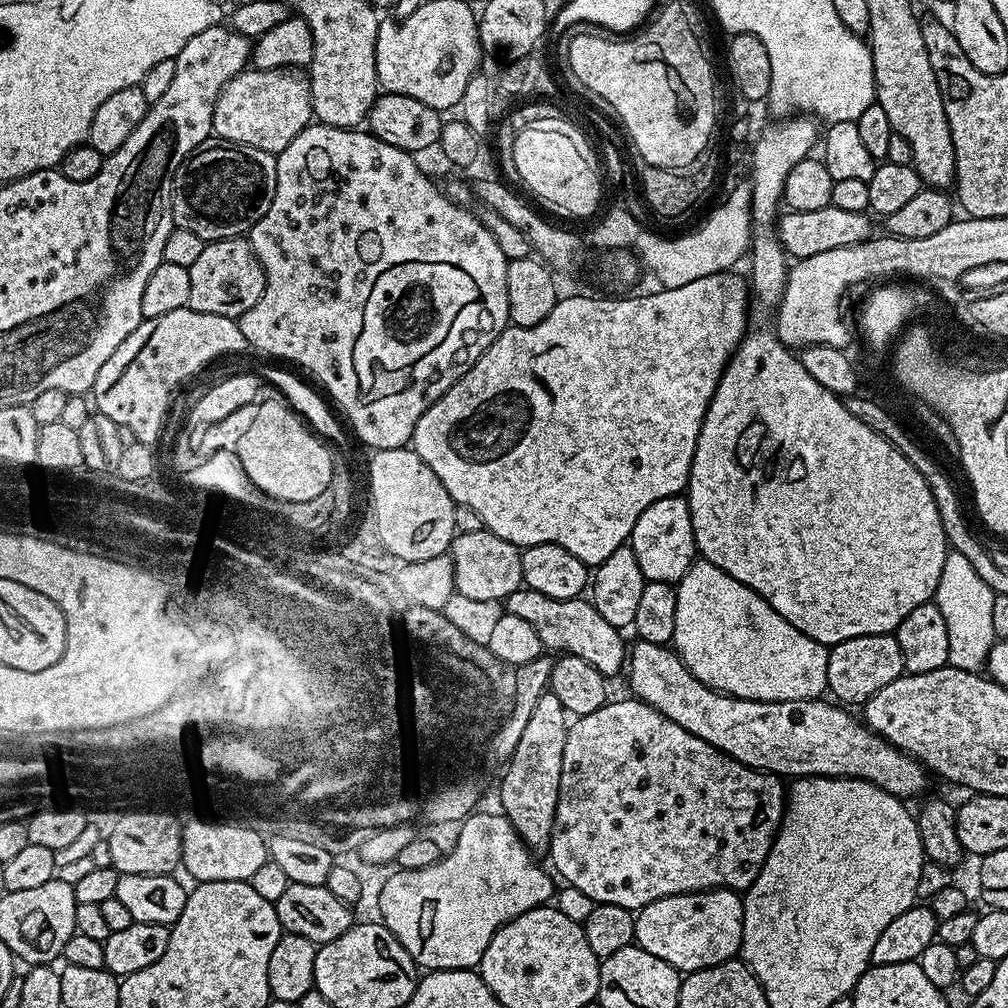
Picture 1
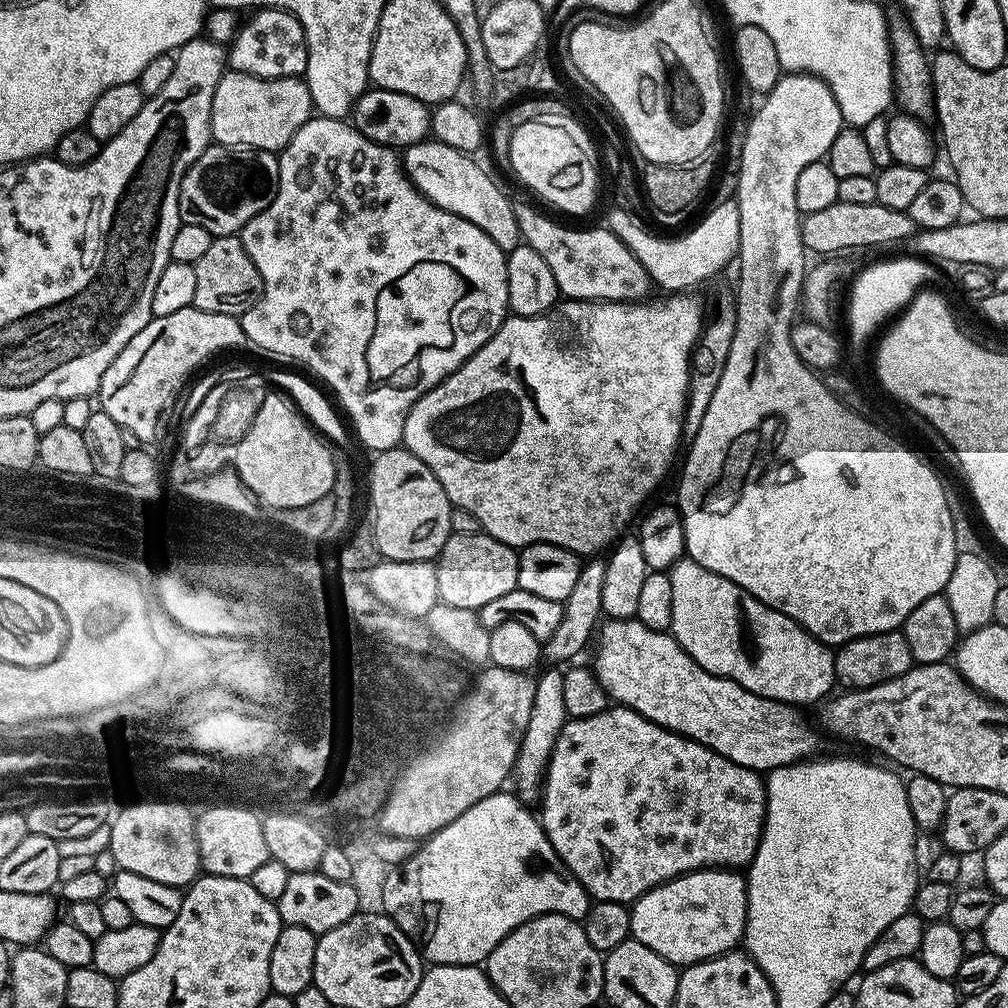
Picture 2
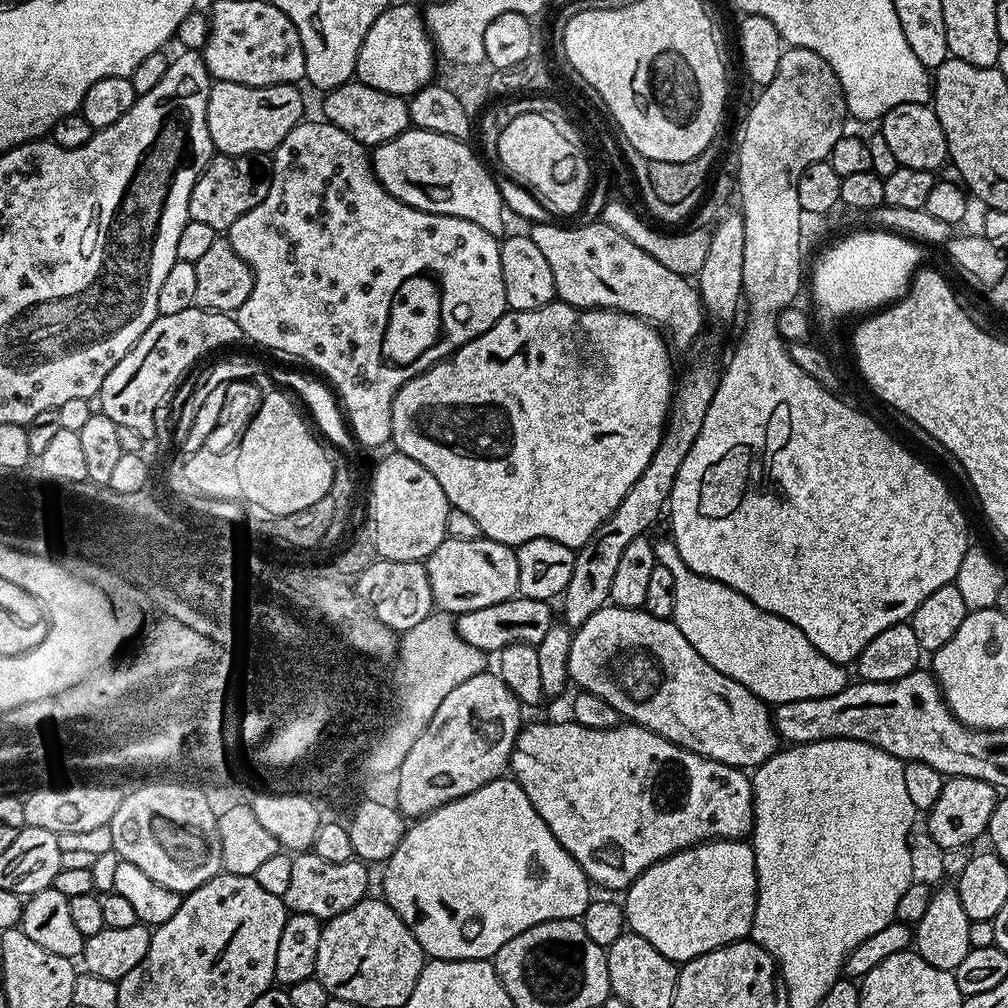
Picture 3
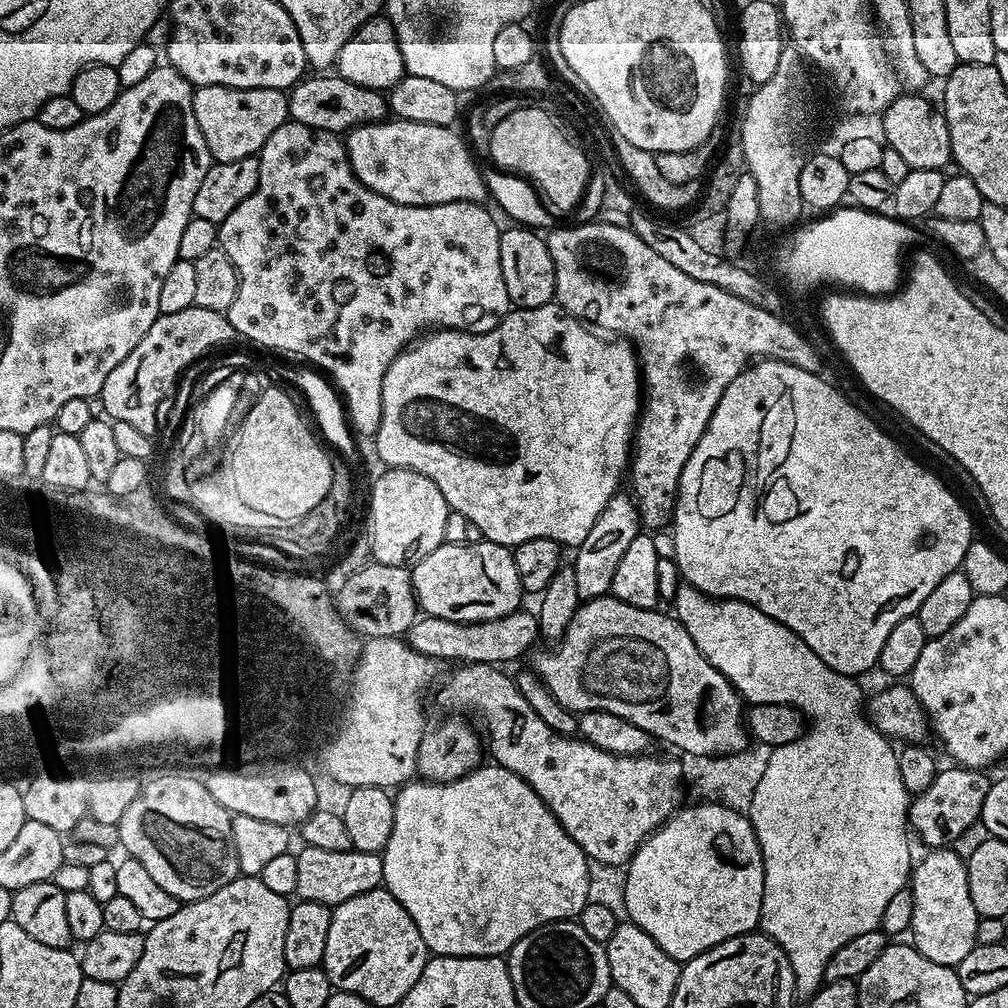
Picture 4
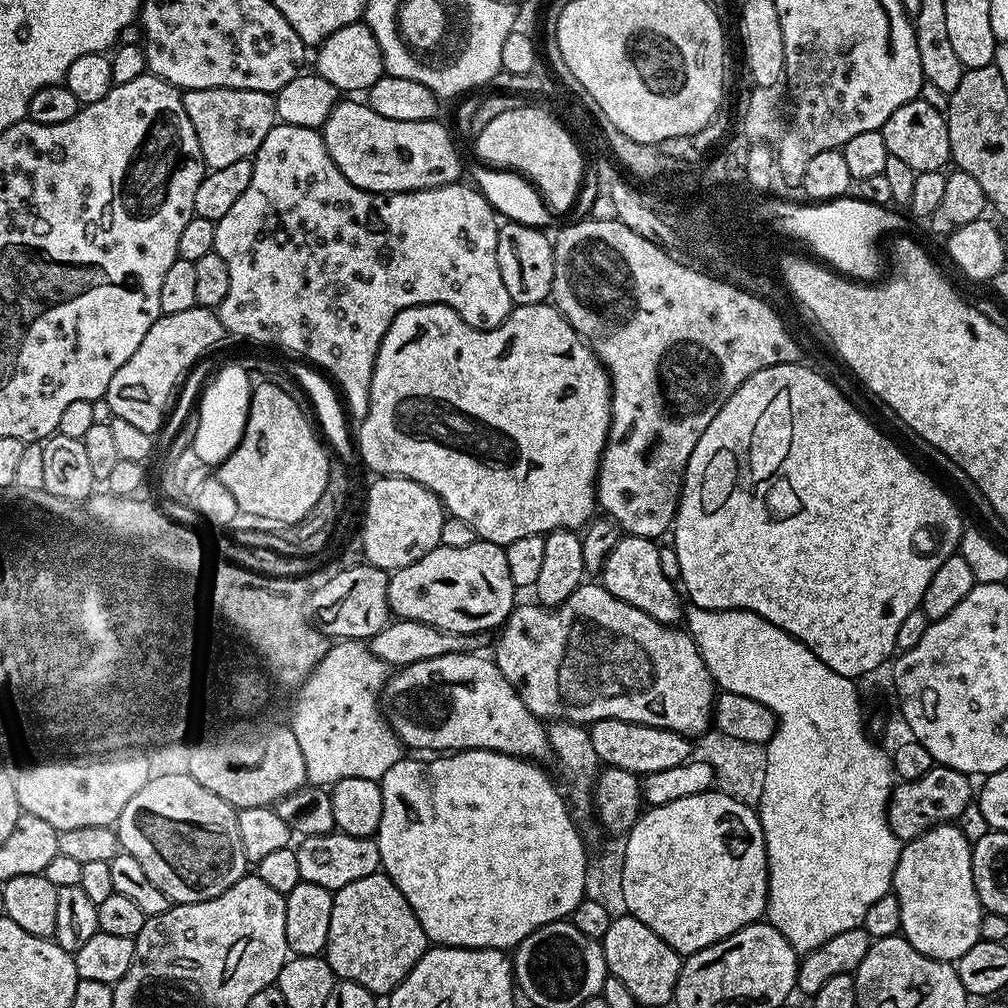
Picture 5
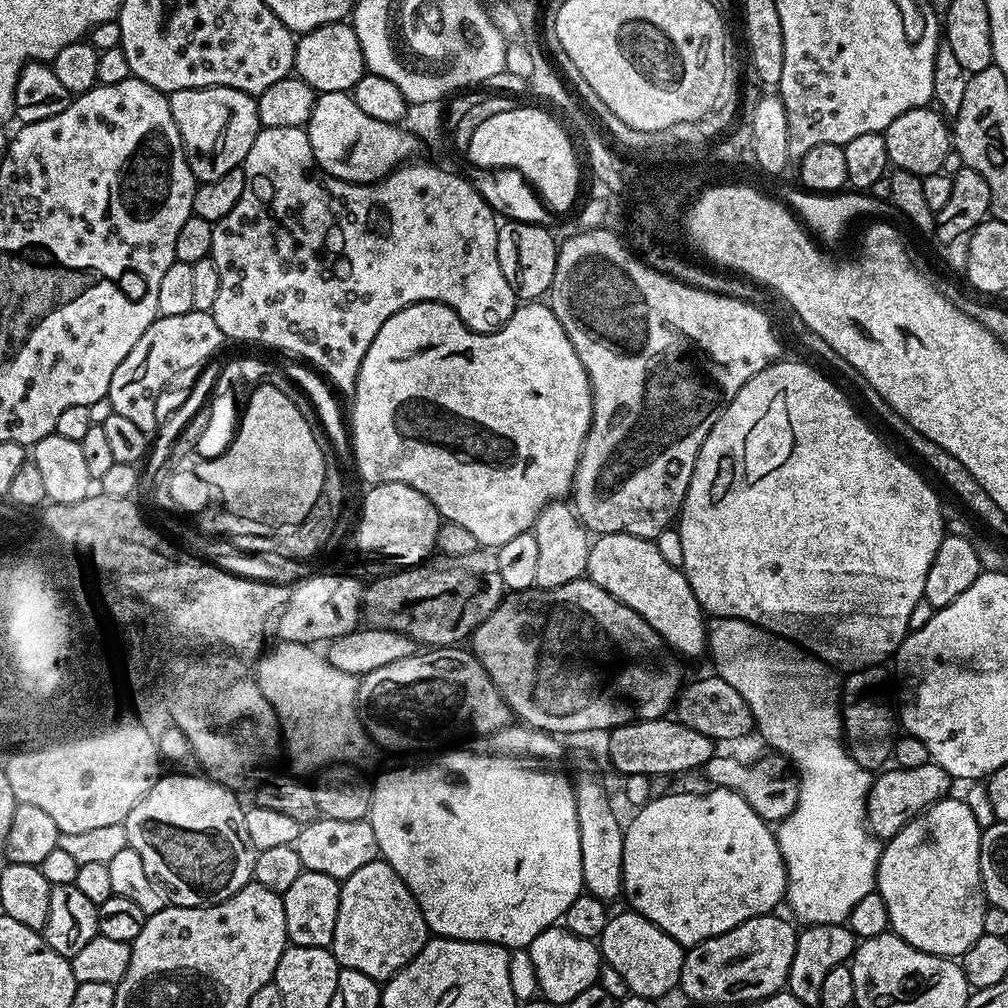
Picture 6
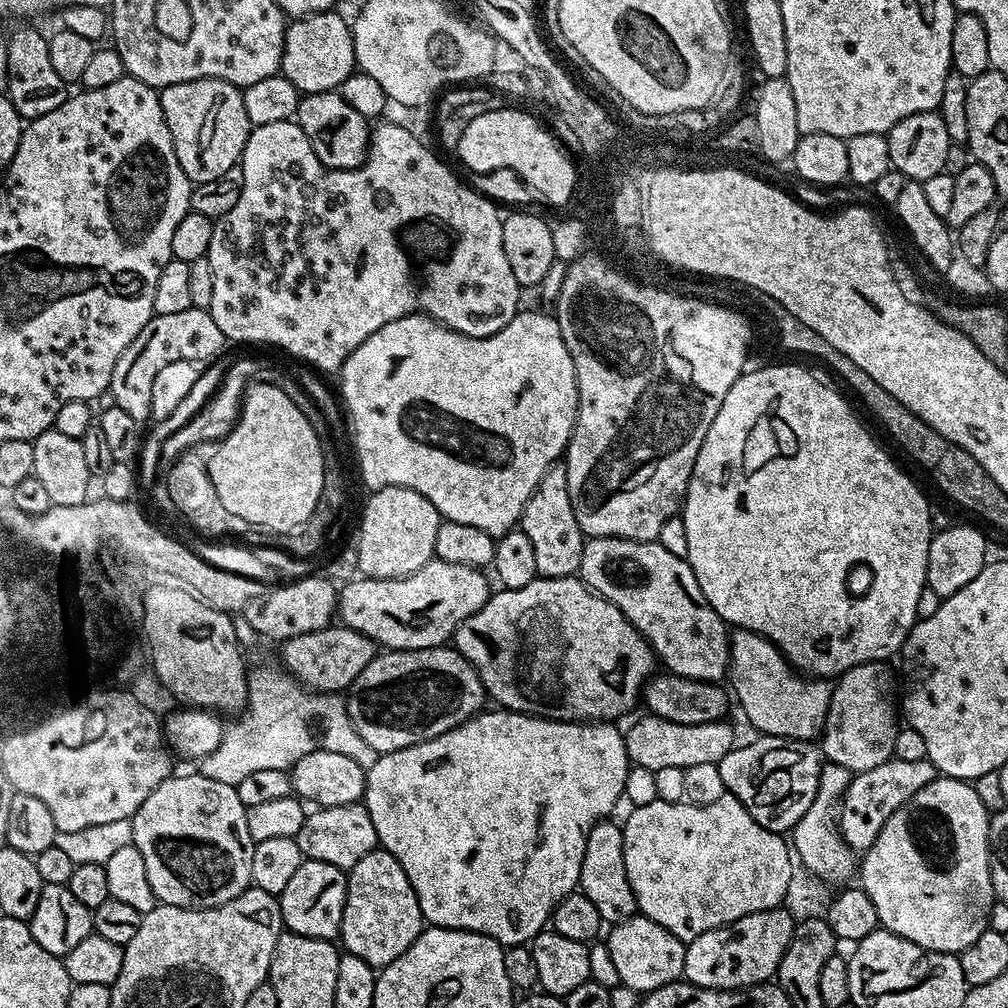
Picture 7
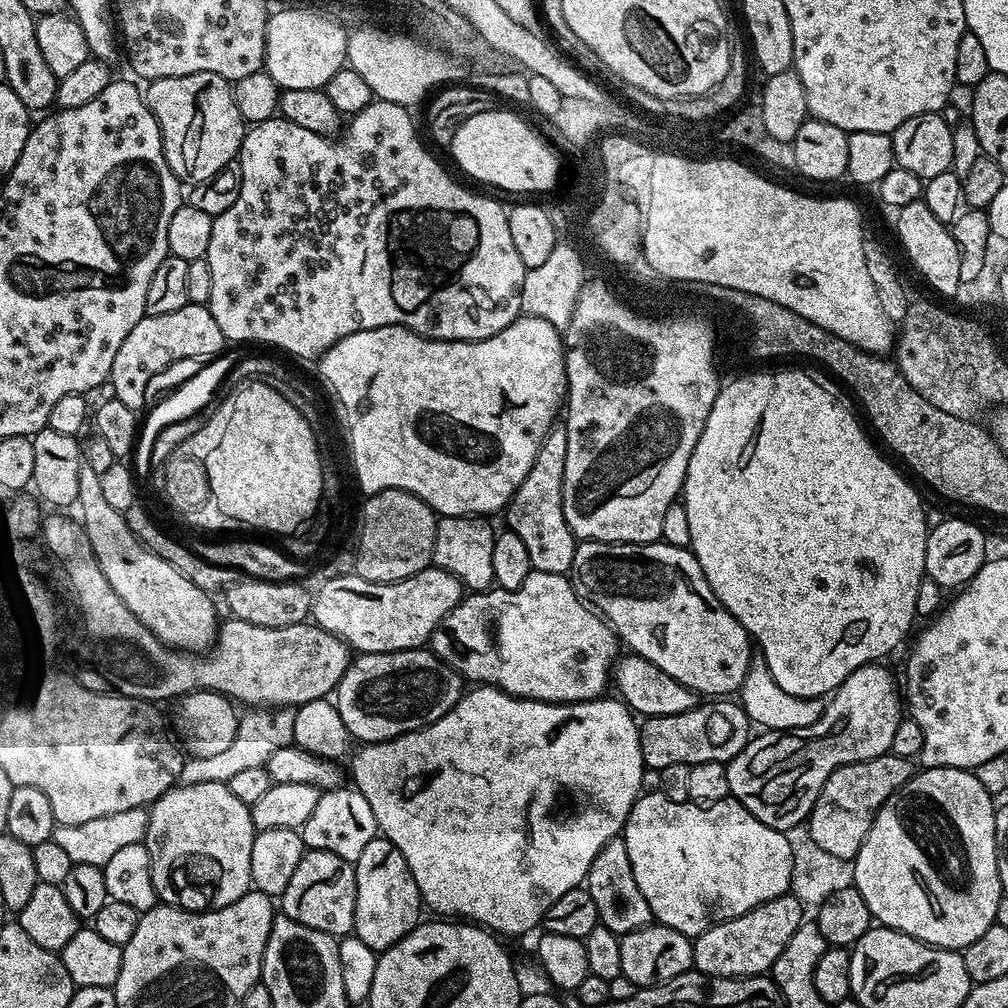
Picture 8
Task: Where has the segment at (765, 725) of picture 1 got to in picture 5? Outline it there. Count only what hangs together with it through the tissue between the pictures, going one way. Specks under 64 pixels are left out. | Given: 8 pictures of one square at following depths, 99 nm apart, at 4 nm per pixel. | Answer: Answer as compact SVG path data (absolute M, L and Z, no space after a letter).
M600 582L579 584L559 608L531 603L513 607L499 629L494 659L498 670L516 687L522 702L535 716L545 722L569 720L585 726L602 718L618 718L674 730L689 738L703 737L709 731L718 689L687 631L676 633L675 627L642 614L642 610L614 598Z

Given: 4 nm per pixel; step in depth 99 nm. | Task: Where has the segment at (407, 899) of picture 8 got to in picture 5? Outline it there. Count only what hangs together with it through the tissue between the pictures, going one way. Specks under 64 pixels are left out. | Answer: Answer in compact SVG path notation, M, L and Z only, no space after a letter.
M383 871L366 874L366 878L358 878L358 882L350 882L350 886L342 886L332 892L332 909L330 910L330 934L326 959L337 980L358 982L358 986L366 986L373 996L387 997L414 970L414 966L428 951L430 941L422 930L410 902L394 886L394 882Z

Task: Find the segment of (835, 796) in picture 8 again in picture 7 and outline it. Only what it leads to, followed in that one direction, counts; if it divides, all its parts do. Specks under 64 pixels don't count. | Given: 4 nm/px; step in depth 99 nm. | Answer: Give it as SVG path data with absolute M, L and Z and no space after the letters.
M895 758L872 770L855 773L840 801L838 823L841 838L853 853L868 852L870 846L874 846L878 834L882 834L882 826L886 826L889 818L906 802L910 802L910 798L914 798L922 786L936 779L937 775L936 768L928 759L922 762L902 762Z

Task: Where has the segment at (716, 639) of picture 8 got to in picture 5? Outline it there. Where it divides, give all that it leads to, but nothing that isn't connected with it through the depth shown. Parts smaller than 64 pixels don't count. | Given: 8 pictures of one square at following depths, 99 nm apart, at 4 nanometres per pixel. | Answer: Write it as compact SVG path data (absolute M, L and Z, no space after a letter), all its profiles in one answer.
M621 535L618 546L610 550L604 563L602 583L607 592L614 594L614 598L642 610L642 614L650 614L650 618L658 622L676 626L679 625L679 620L681 623L686 608L685 605L680 605L681 593L677 585L666 578L666 573L662 570L660 549L661 545L656 540L647 540L645 536Z

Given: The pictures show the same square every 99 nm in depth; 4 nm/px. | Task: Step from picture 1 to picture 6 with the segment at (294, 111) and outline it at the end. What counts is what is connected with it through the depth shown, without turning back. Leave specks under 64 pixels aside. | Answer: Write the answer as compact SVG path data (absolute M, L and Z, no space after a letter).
M191 88L171 93L168 101L174 122L178 122L178 134L184 143L184 153L196 181L200 184L214 182L214 178L222 178L222 174L230 174L230 170L243 165L246 154L250 154L250 146L254 146L254 138L261 130L255 96L233 88Z

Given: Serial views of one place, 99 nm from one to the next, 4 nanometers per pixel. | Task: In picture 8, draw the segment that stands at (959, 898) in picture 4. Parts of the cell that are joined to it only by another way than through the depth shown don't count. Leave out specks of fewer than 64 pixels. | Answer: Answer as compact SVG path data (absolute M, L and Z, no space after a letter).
M928 766L923 770L925 772L917 771L912 775L900 790L876 811L874 822L853 863L854 887L865 899L871 919L879 922L883 927L892 928L896 932L905 932L915 940L921 940L924 944L933 944L936 948L963 950L969 948L978 938L982 938L982 934L986 934L990 925L996 923L995 911L998 910L998 902L1002 897L996 861L996 808L994 803L992 804L994 796L986 790L986 786L982 786L982 782L978 782L975 771L966 768L937 768L935 766Z

